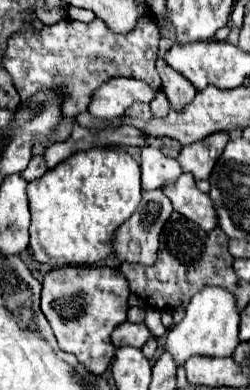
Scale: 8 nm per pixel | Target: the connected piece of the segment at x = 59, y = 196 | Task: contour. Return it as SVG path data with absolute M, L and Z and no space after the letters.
M92 148L86 152L76 152L72 158L60 162L60 166L48 170L42 178L28 182L28 200L32 212L30 224L30 248L34 260L48 264L52 268L68 264L96 264L114 254L112 240L116 230L136 212L142 200L140 188L140 166L124 150L114 148Z

